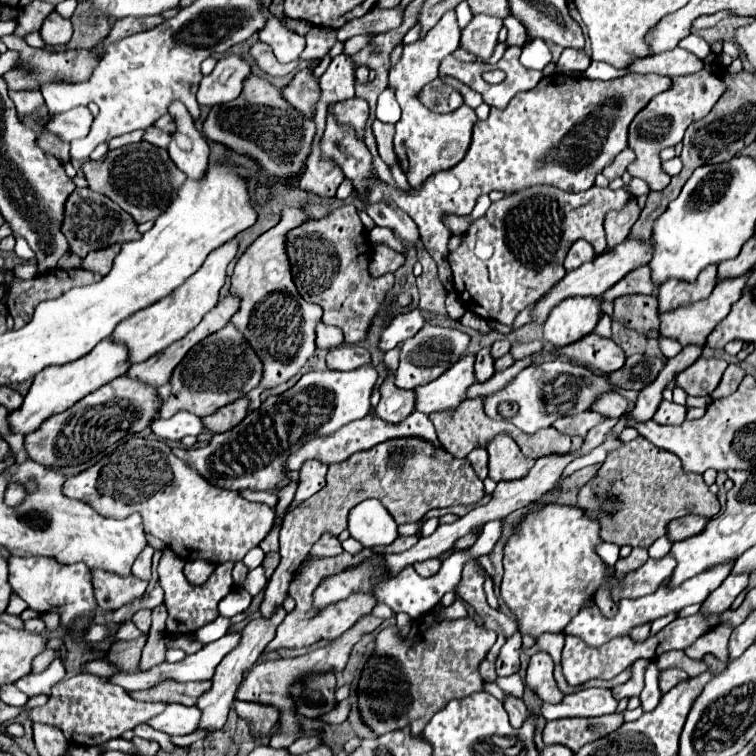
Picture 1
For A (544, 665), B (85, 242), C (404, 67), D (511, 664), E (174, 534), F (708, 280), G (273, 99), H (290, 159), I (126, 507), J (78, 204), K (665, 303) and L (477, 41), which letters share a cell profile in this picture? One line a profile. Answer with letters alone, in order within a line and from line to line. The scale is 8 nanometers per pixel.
A
B J
C
D
E I
F K
G H
L

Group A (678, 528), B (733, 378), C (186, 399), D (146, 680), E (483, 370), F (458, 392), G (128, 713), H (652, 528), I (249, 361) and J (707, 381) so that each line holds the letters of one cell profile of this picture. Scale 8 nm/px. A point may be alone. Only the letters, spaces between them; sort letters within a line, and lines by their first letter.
A
B
C I
D
E
F
G
H
J

